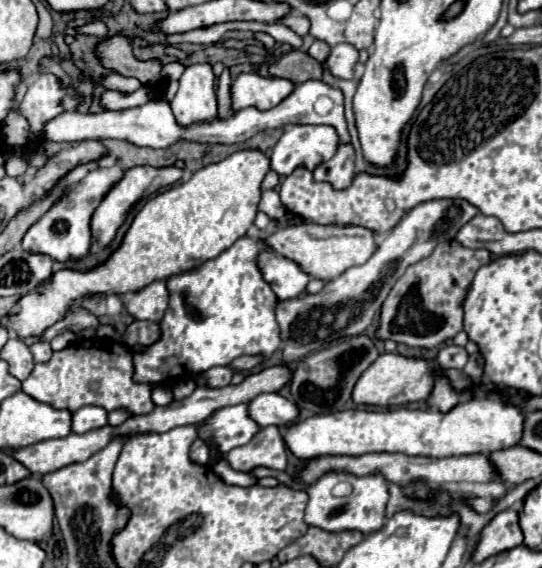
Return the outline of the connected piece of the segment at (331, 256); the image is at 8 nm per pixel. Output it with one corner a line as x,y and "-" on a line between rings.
300,223
300,225
282,227
276,233
268,235
264,239
264,245
268,245
280,257
286,257
286,259
298,263
304,273
308,273
324,283
338,277
348,267
366,263
370,259
372,251
376,249
372,231
368,231
364,227
332,227
332,225
324,227
324,225
316,225
316,223

